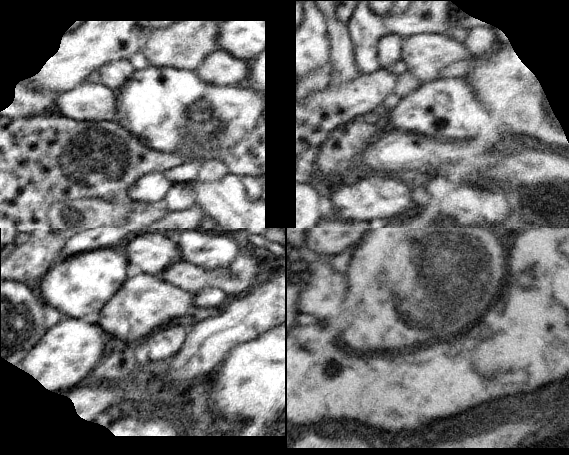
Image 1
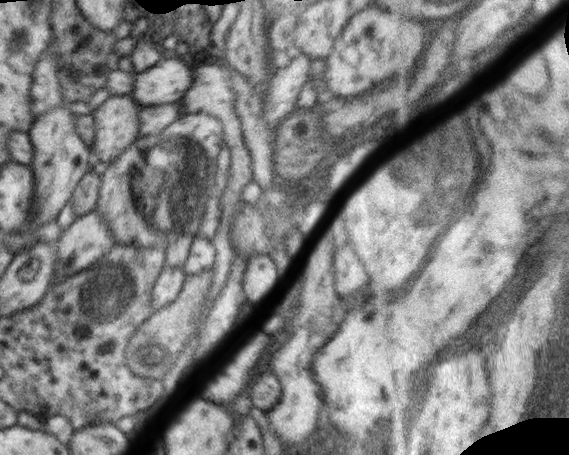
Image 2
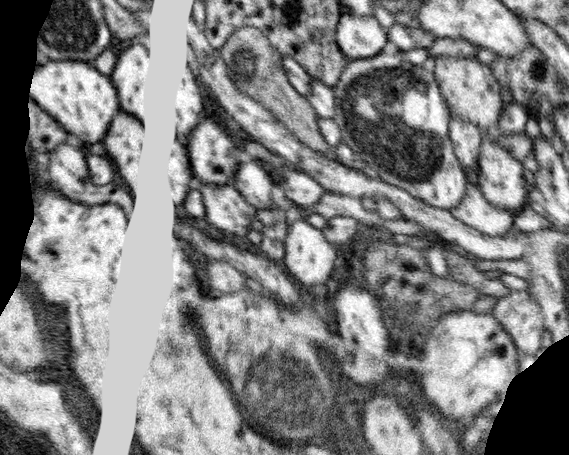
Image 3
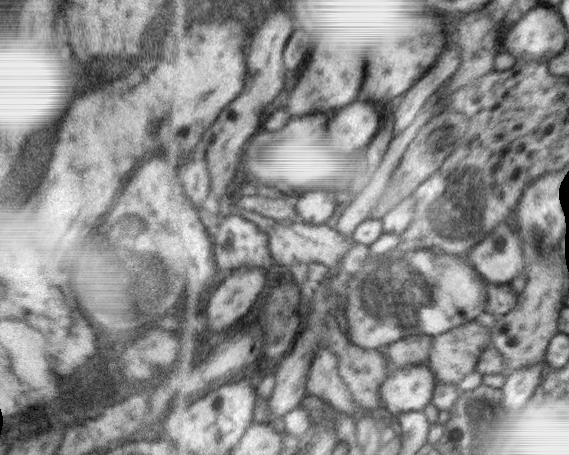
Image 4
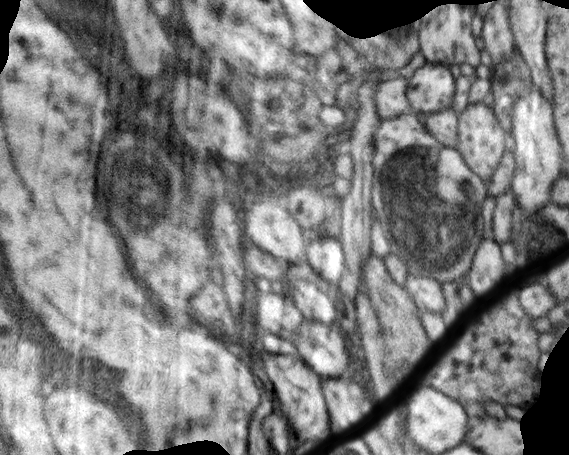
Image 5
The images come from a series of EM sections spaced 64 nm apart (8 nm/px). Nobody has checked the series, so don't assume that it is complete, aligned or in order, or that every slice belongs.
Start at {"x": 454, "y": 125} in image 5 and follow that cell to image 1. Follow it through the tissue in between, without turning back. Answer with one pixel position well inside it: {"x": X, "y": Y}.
{"x": 221, "y": 67}

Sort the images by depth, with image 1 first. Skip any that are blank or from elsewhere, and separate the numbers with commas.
1, 4, 2, 3, 5

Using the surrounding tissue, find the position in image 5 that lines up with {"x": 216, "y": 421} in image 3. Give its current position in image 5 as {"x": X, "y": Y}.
{"x": 82, "y": 230}

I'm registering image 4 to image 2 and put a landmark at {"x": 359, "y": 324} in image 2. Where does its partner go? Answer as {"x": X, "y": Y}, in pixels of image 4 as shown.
{"x": 195, "y": 121}

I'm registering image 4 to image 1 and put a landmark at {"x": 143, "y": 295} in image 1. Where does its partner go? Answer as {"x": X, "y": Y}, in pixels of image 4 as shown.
{"x": 340, "y": 79}

